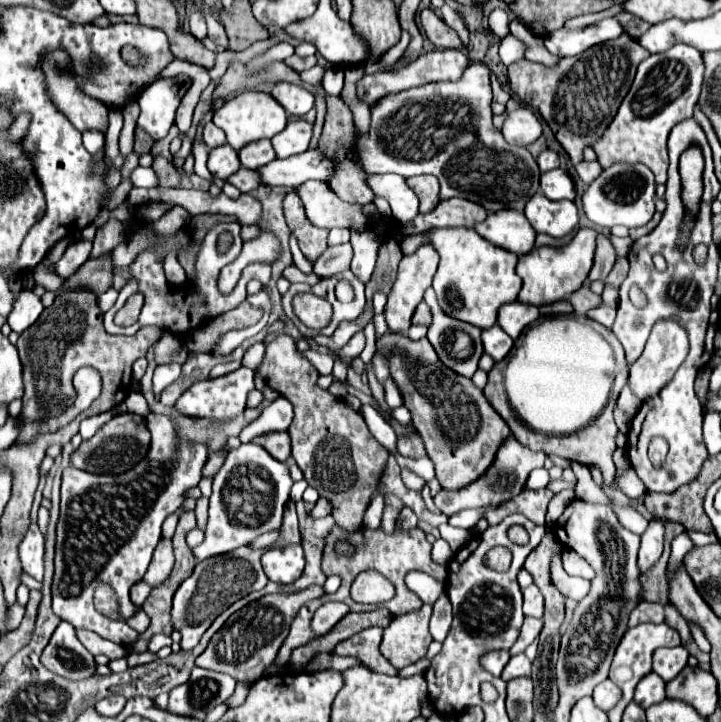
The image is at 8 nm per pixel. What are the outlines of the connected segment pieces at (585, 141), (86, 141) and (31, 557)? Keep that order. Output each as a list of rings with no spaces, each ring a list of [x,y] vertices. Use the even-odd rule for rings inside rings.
[[[623,33],[621,37],[595,45],[577,57],[565,57],[553,67],[519,59],[509,65],[507,79],[519,101],[541,113],[557,141],[569,153],[573,165],[577,165],[583,159],[583,149],[599,139],[607,125],[613,121],[623,97],[635,79],[637,65],[647,57],[649,51],[645,51],[635,39]]]
[[[95,129],[83,133],[83,145],[85,145],[85,149],[89,153],[97,153],[103,147],[103,143],[105,143],[105,135],[103,133],[99,133]]]
[[[37,523],[29,525],[23,541],[19,543],[19,559],[25,573],[37,581],[43,579],[43,533]]]

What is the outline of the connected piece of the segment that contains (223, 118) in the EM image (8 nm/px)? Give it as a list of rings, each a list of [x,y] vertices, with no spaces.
[[[243,91],[231,99],[227,99],[219,109],[213,111],[213,123],[225,131],[227,135],[227,143],[239,151],[241,147],[245,147],[247,143],[259,141],[263,137],[271,139],[273,135],[281,133],[287,125],[287,113],[285,109],[269,95],[269,93],[261,93],[261,91]]]

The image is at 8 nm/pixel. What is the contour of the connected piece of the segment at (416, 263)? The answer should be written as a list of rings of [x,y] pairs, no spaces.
[[[429,245],[419,247],[413,255],[403,255],[403,259],[399,263],[397,279],[393,283],[393,289],[389,293],[389,301],[385,305],[385,319],[387,319],[387,325],[391,331],[403,331],[405,333],[411,327],[411,315],[413,315],[415,307],[421,303],[425,289],[431,287],[431,279],[437,271],[437,263],[439,263],[439,255]]]

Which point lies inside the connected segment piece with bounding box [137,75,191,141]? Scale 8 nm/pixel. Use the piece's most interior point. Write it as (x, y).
(158, 102)

